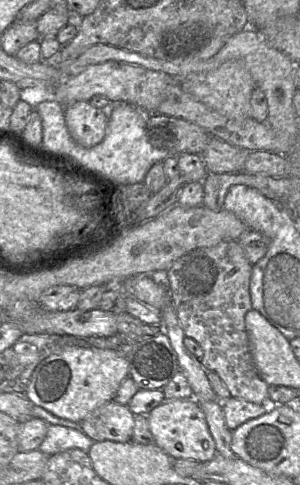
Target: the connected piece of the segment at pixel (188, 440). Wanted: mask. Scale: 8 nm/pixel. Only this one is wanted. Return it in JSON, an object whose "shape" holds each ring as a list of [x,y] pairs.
{"shape":[[[194,398],[185,400],[165,400],[148,415],[150,432],[155,444],[171,459],[187,459],[207,462],[217,454],[214,439],[209,431],[204,412]]]}

